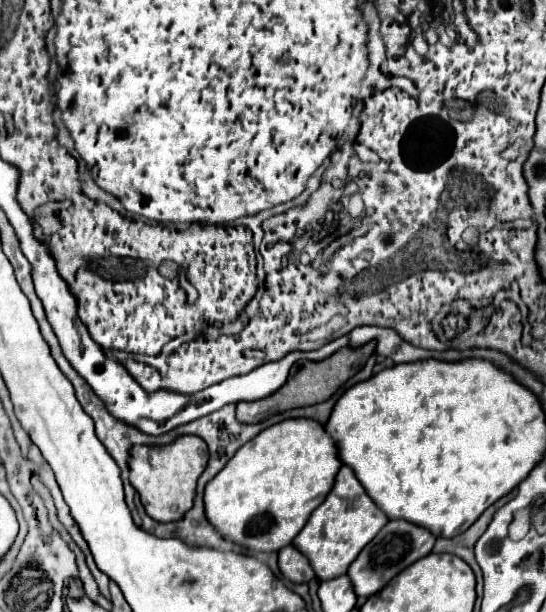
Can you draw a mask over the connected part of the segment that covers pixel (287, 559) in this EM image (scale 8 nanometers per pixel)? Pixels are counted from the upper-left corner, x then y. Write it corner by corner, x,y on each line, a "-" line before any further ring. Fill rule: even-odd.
293,544
279,550
279,568
285,574
285,578
289,578
291,582
297,582
297,584
309,582
311,578
315,578
315,572
313,572
309,560

